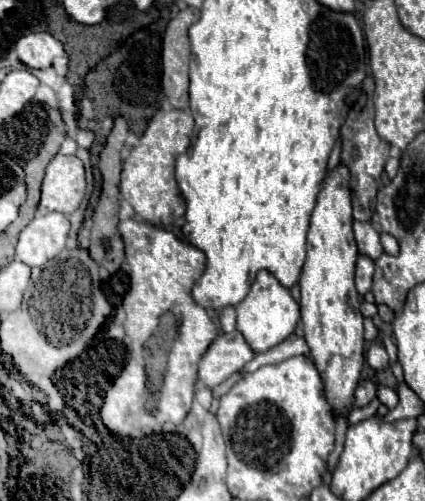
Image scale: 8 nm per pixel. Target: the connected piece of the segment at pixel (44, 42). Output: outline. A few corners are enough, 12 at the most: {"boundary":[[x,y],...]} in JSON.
{"boundary":[[48,32],[16,42],[28,68],[50,68],[64,48]]}

